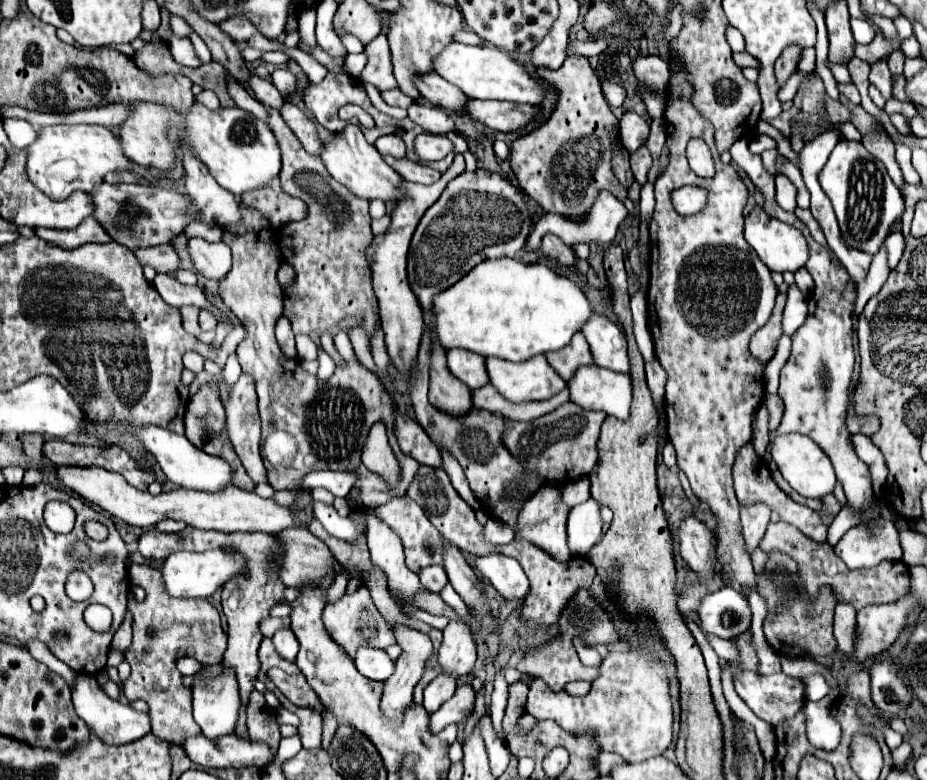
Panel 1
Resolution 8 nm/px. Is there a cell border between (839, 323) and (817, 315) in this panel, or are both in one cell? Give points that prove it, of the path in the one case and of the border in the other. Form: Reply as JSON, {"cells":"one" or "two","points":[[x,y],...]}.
{"cells":"one","points":[[828,319]]}

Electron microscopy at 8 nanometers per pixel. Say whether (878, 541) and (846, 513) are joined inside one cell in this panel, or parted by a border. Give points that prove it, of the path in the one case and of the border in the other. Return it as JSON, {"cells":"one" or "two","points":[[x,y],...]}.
{"cells":"two","points":[[833,546],[836,545],[836,543],[838,543],[838,541],[840,541],[840,539],[850,529],[852,529],[852,527],[859,525]]}

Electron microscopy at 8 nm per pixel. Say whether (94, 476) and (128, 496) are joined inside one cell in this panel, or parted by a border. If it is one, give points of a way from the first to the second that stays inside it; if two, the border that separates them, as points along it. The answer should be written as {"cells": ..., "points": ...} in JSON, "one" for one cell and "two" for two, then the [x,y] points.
{"cells":"one","points":[[126,494]]}

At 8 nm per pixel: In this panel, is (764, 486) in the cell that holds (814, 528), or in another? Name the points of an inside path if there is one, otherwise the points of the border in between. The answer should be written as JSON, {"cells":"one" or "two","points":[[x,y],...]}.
{"cells":"one","points":[[786,514]]}

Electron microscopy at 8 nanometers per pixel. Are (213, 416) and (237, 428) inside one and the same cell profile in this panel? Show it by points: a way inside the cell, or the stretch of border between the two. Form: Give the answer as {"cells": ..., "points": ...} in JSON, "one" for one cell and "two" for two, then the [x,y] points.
{"cells":"two","points":[[224,403],[226,414],[225,430],[228,432],[233,450],[240,458],[246,473],[255,485]]}

